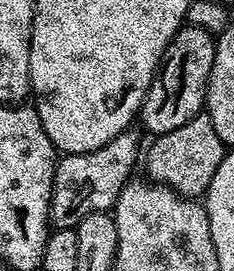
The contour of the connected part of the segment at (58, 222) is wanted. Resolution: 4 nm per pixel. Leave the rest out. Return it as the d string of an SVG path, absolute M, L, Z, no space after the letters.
M128 129L113 137L109 145L76 155L64 154L55 165L55 180L51 190L50 222L56 228L76 228L83 218L114 208L121 189L136 174L135 166L141 163L141 147L134 130Z

